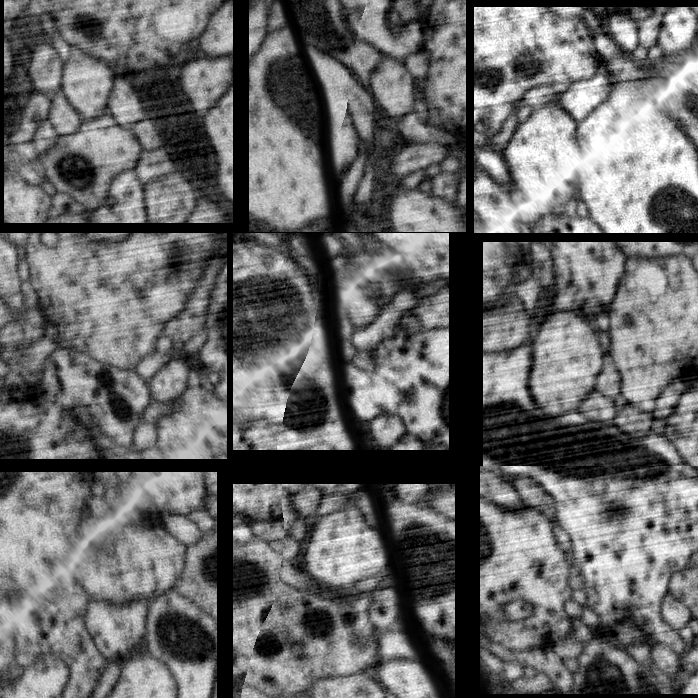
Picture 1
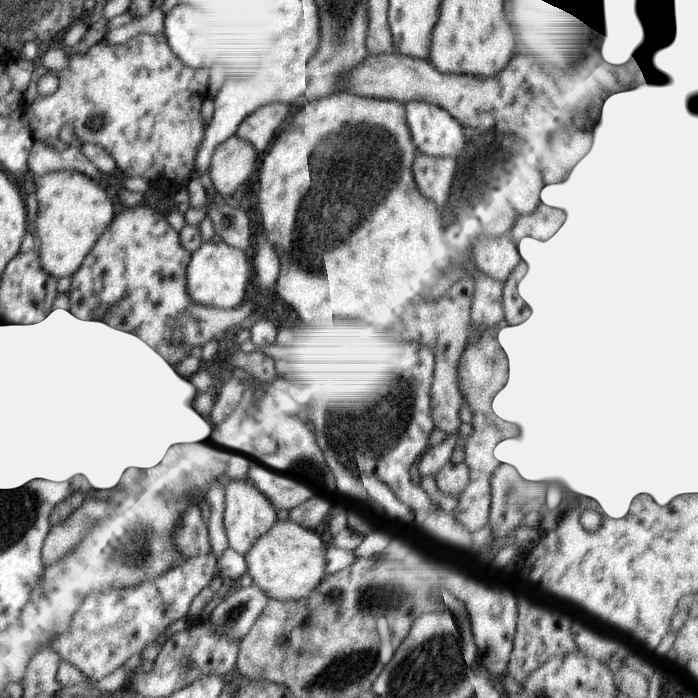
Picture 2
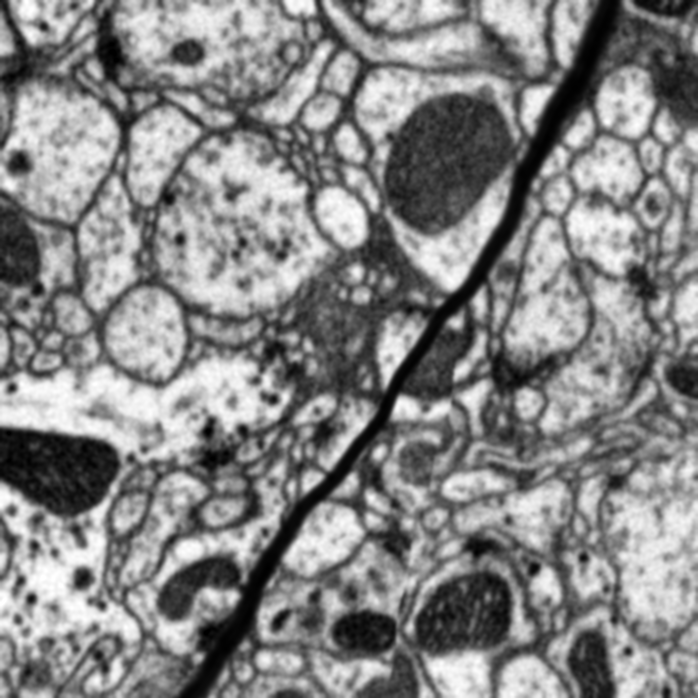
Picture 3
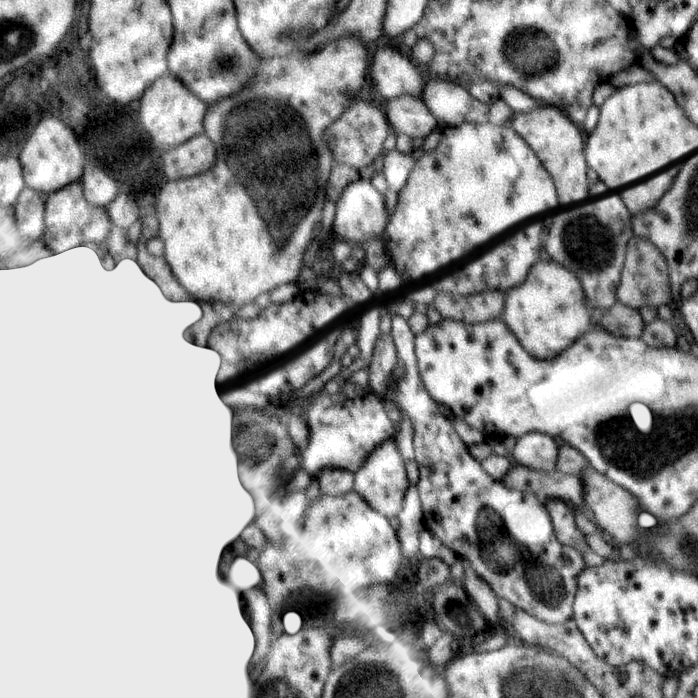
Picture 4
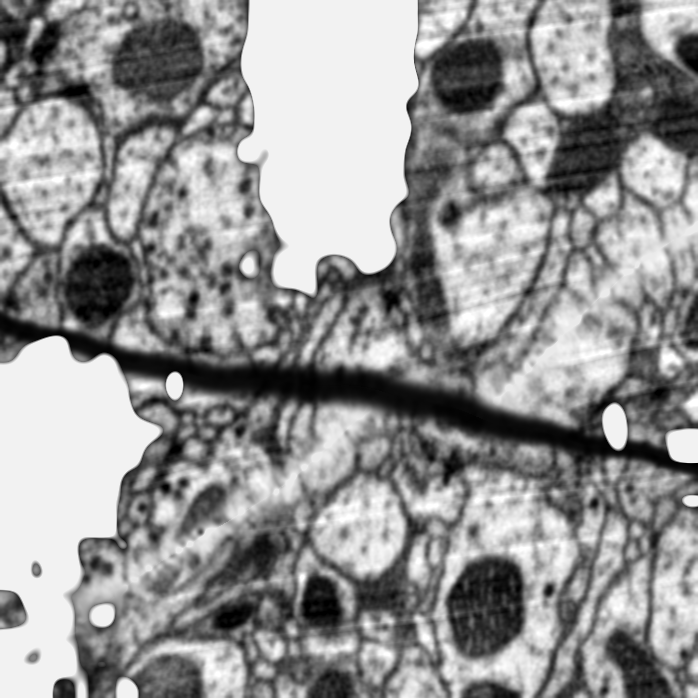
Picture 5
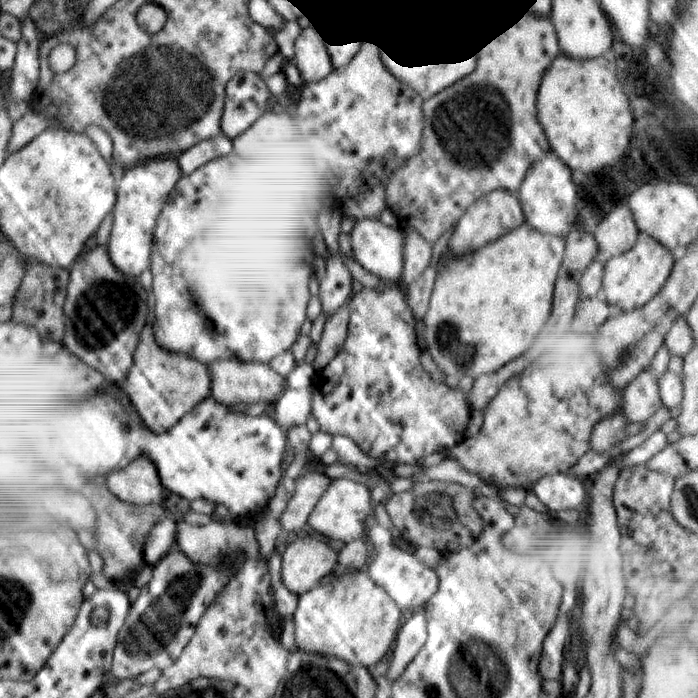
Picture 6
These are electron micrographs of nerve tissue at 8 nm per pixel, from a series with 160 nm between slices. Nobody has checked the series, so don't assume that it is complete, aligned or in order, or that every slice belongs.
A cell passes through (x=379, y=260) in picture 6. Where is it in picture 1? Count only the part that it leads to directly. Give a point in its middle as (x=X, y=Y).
(x=426, y=225)

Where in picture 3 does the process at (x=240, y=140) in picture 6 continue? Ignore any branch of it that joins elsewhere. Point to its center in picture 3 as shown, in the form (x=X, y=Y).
(x=344, y=72)

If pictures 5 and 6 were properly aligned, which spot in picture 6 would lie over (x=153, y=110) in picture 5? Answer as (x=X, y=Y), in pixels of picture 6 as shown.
(x=161, y=138)

